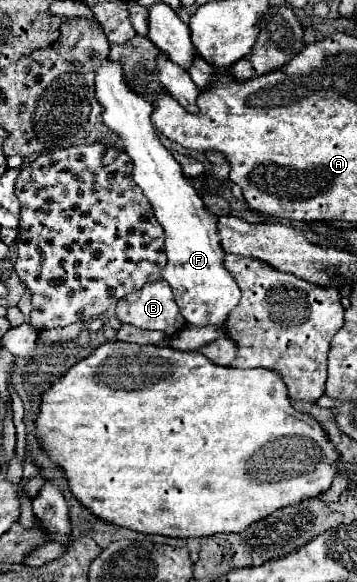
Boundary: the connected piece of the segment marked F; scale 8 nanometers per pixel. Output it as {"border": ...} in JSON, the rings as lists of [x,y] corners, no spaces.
{"border":[[[103,60],[95,74],[95,88],[97,100],[103,106],[103,122],[109,130],[119,134],[123,150],[135,164],[133,180],[143,190],[165,230],[165,252],[169,262],[161,276],[173,288],[183,318],[193,326],[223,326],[227,314],[239,304],[241,292],[233,276],[223,268],[225,252],[217,232],[217,216],[205,208],[199,192],[183,176],[179,162],[159,142],[151,124],[153,106],[127,88],[121,64]]]}

